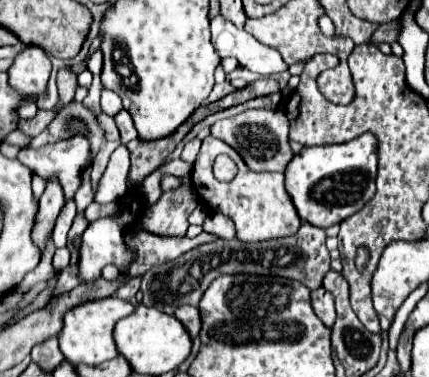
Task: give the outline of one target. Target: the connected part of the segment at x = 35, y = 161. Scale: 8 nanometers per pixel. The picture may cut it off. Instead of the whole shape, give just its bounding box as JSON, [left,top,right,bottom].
[17,137,93,201]

